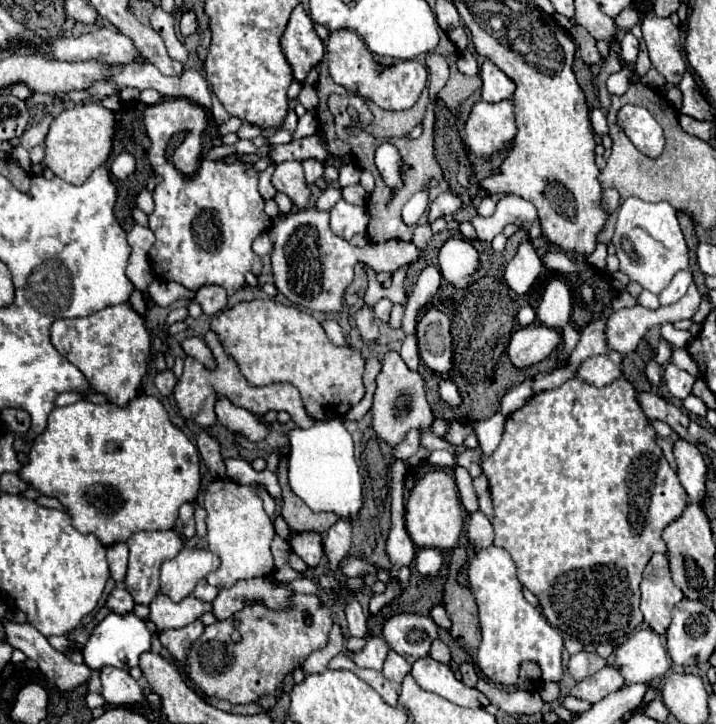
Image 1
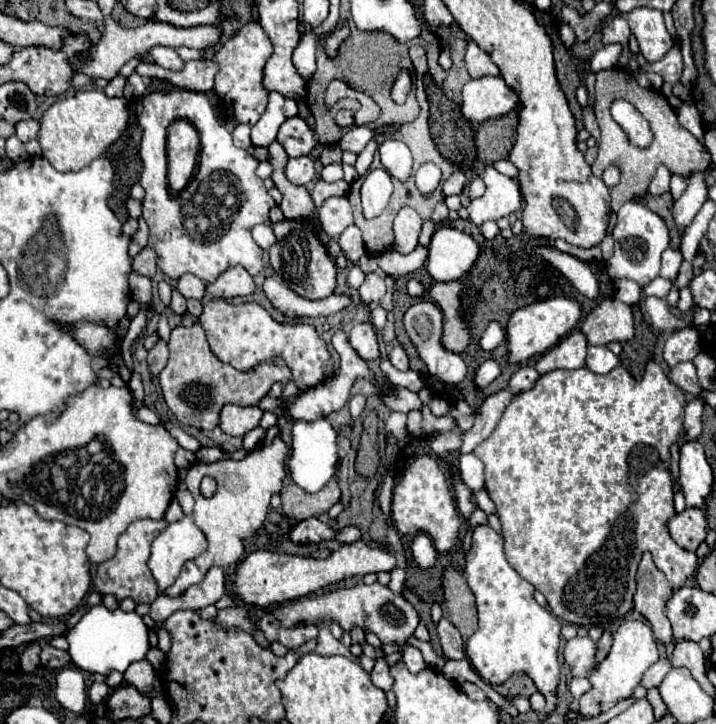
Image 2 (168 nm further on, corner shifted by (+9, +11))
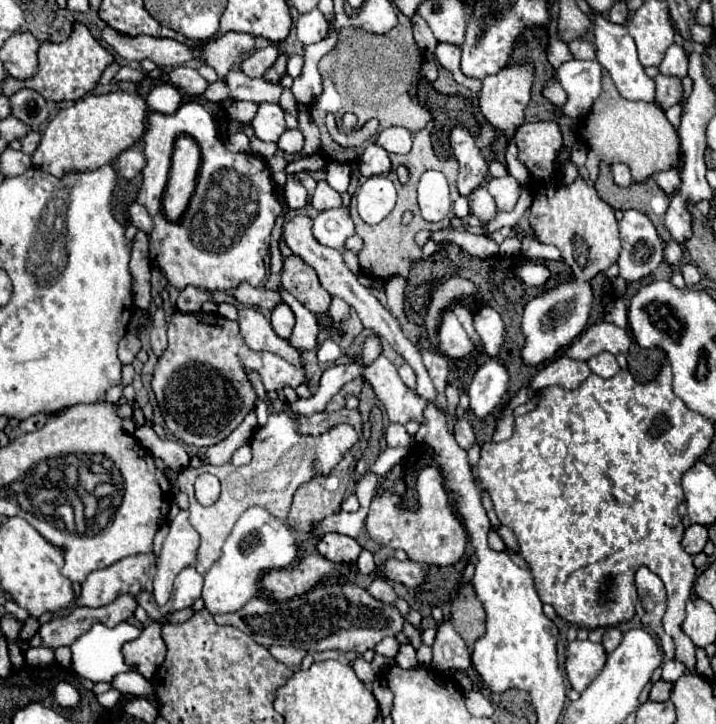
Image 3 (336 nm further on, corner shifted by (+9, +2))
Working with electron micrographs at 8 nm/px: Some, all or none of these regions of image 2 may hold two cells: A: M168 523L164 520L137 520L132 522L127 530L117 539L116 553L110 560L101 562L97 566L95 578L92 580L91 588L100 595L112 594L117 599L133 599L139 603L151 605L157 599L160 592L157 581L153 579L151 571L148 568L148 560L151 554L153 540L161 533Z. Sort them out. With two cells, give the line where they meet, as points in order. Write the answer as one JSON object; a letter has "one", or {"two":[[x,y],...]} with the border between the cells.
{"A":"one"}

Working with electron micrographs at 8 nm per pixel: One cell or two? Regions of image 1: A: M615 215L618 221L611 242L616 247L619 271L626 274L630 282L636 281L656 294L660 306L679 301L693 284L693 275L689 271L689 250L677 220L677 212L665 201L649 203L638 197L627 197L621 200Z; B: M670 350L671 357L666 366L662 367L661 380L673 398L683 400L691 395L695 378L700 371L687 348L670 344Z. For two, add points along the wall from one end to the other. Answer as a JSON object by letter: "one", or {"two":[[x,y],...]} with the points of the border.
{"A":{"two":[[688,270],[680,270],[658,295]]},"B":{"two":[[669,362],[673,362],[695,377]]}}

